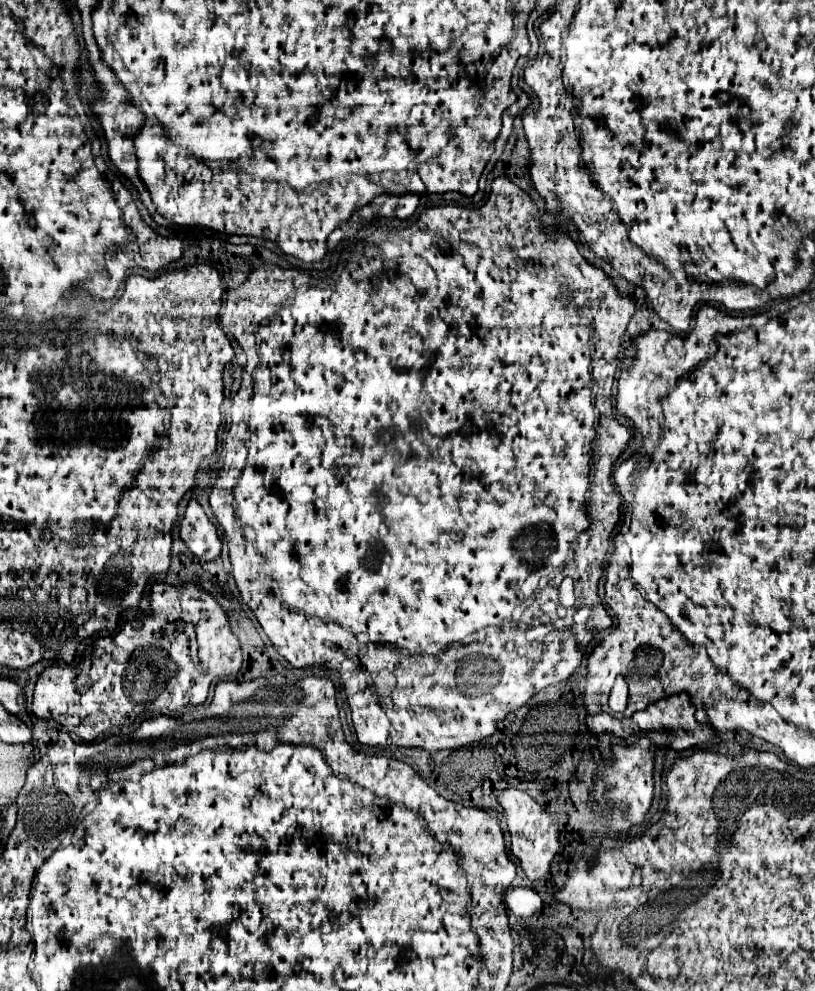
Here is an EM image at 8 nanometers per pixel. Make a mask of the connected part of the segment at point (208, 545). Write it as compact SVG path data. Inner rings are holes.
M190 499L184 511L180 521L180 537L200 561L212 561L220 555L222 541L218 537L218 529L206 517L202 505L196 499Z

